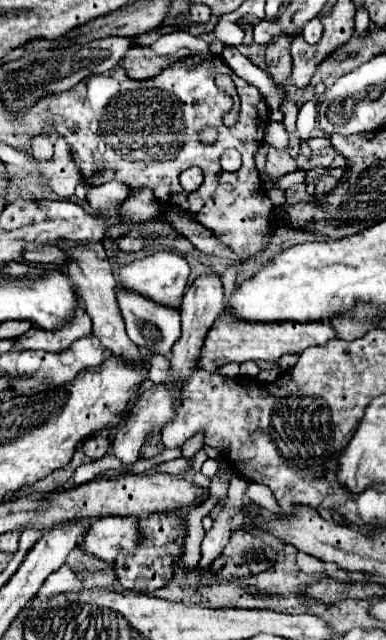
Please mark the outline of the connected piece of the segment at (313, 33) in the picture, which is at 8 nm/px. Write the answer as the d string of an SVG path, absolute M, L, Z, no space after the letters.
M314 17L312 21L308 21L308 23L304 25L304 29L302 29L302 37L304 37L306 43L312 45L312 43L318 43L320 35L322 35L322 23Z

